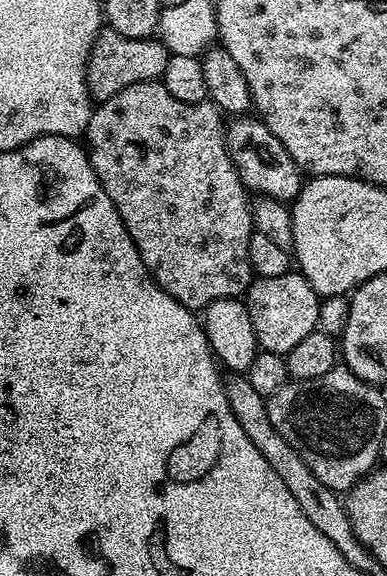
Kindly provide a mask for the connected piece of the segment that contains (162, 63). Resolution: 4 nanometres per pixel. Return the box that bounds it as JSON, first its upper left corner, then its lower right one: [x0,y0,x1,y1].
[88,28,170,103]

